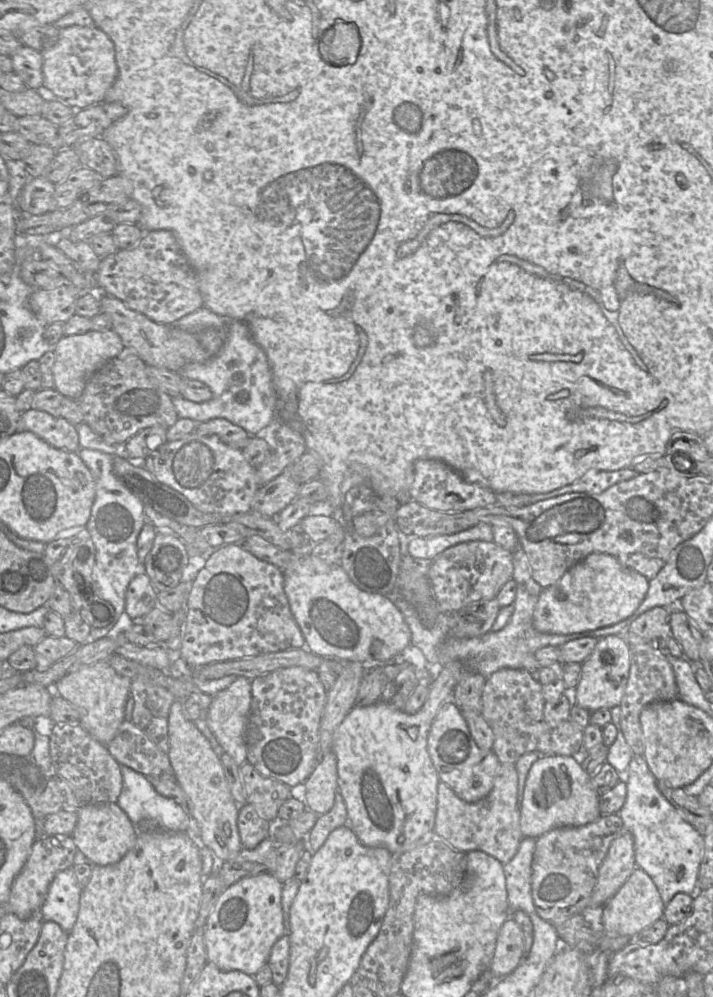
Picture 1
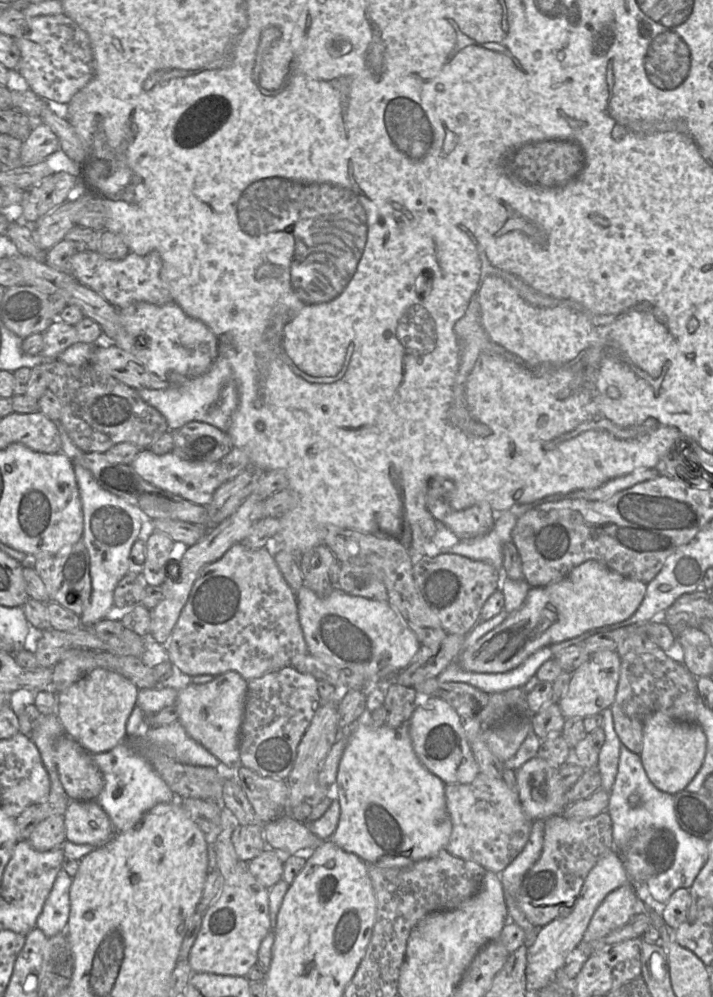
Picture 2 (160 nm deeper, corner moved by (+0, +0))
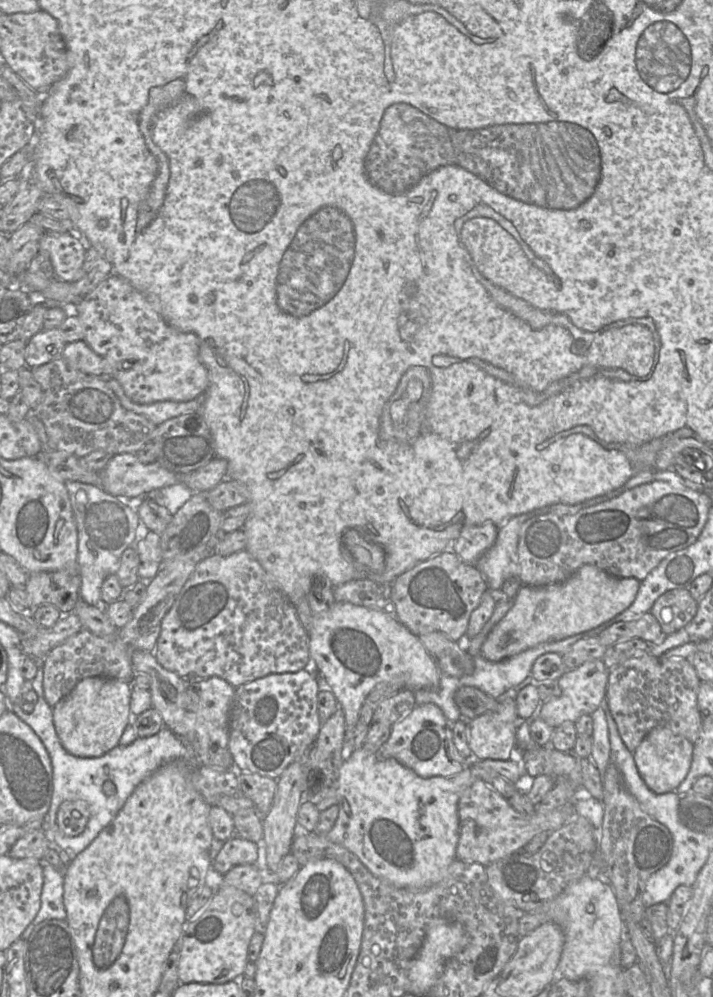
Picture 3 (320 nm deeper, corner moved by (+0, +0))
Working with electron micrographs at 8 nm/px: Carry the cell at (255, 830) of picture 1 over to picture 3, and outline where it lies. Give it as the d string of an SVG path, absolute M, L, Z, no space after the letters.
M234 835L228 839L212 867L221 875L226 874L232 867L241 864L253 864L258 859L258 845L255 842Z

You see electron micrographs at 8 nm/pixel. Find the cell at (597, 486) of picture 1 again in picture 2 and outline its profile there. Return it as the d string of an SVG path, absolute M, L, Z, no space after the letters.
M637 468L632 472L611 479L596 489L577 490L569 493L545 496L533 501L533 506L546 501L559 501L563 499L585 499L588 501L601 501L612 497L619 491L631 488L639 483L656 478L660 474L655 468Z

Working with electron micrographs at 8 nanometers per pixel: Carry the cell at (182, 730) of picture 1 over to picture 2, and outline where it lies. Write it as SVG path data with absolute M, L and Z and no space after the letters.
M220 832L215 846L217 869L224 877L224 886L203 916L188 961L194 973L246 977L258 962L260 944L270 930L269 889L251 874L248 862L238 857L231 838L223 837Z

